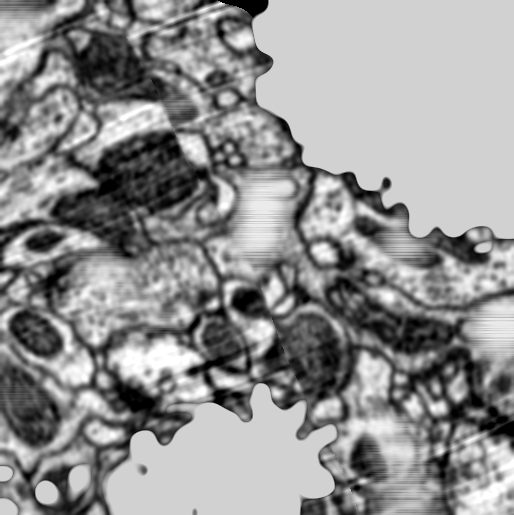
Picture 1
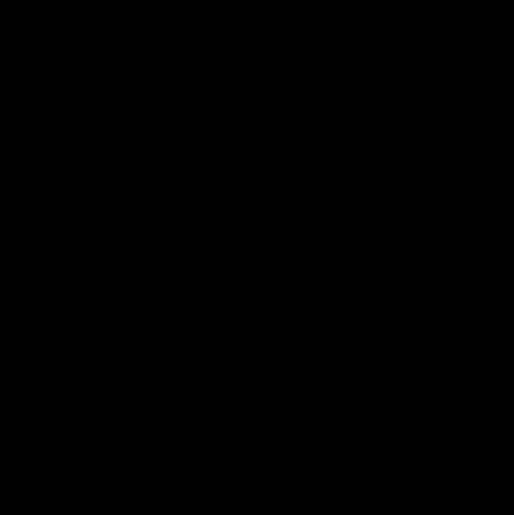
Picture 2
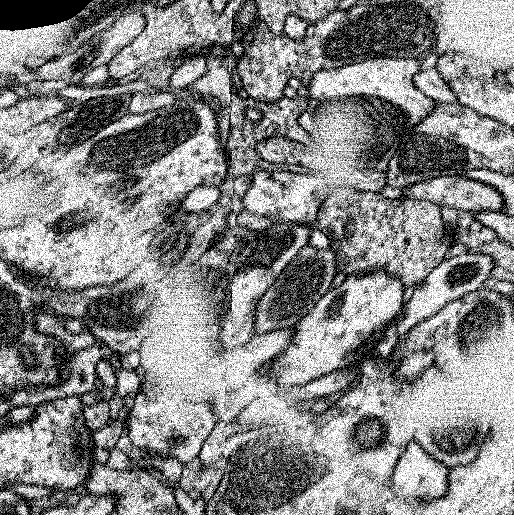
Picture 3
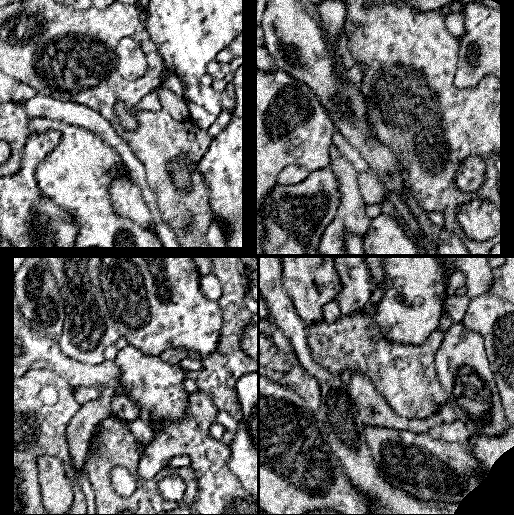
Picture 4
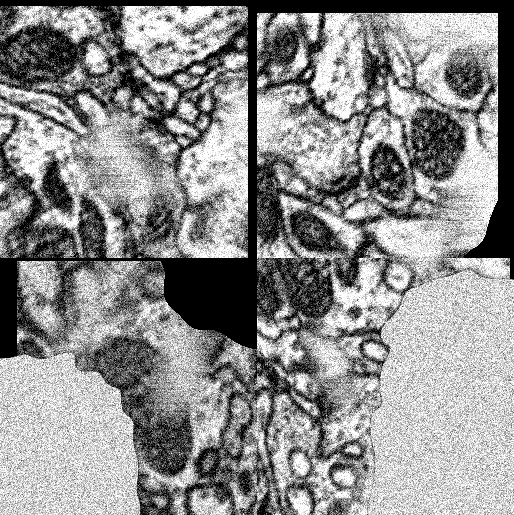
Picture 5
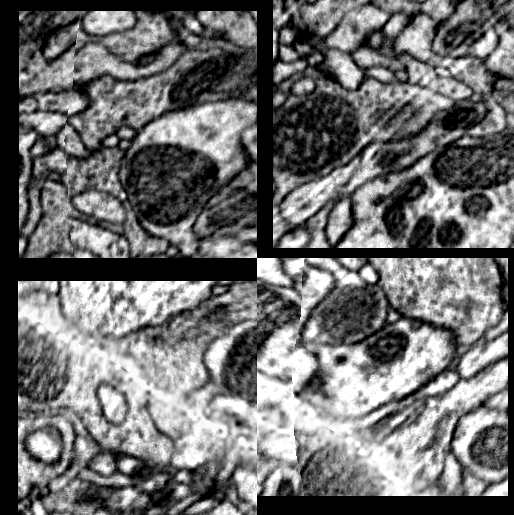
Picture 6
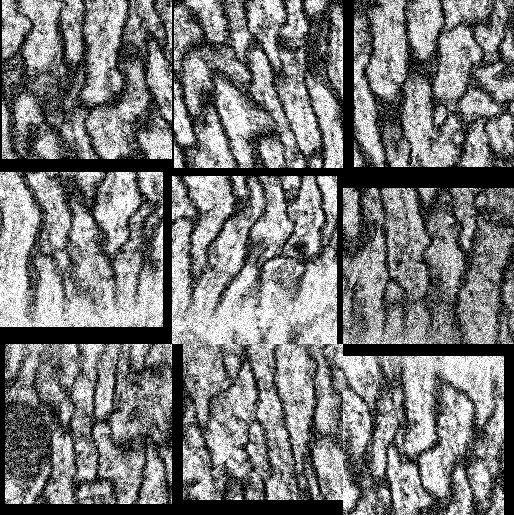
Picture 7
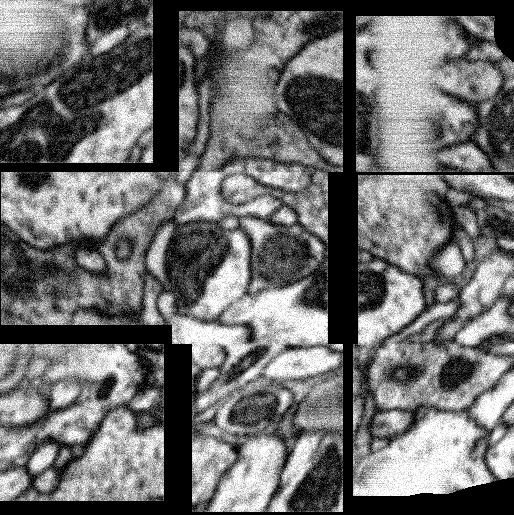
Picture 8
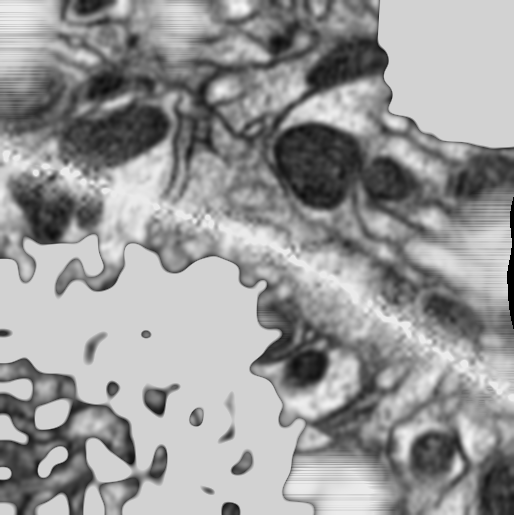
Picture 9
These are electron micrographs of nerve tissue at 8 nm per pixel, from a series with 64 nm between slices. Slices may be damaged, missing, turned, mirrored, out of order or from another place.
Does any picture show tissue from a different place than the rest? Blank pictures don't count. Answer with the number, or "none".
7

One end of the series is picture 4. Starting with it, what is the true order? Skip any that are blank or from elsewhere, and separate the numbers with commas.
4, 5, 1, 3, 6, 9, 8

